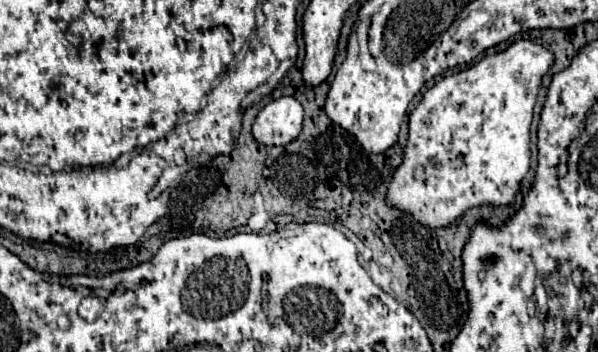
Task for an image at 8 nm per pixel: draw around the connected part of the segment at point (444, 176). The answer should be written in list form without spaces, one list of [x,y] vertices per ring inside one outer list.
[[[515,41],[507,51],[487,55],[467,71],[451,75],[449,79],[445,77],[445,81],[433,85],[419,103],[427,107],[427,113],[411,113],[405,159],[391,179],[387,193],[389,203],[431,229],[443,227],[459,219],[467,209],[483,203],[513,203],[521,179],[529,171],[529,127],[533,119],[533,105],[537,101],[541,77],[547,73],[551,63],[553,55],[545,47],[533,41]]]

